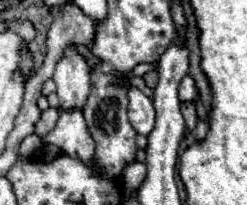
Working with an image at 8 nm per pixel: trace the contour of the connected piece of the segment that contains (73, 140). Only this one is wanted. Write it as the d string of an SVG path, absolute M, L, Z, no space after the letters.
M58 108L58 112L60 112L60 118L54 130L42 136L42 142L62 148L62 152L68 156L78 156L90 162L94 156L94 140L86 128L82 110L80 108L70 108L70 110Z

